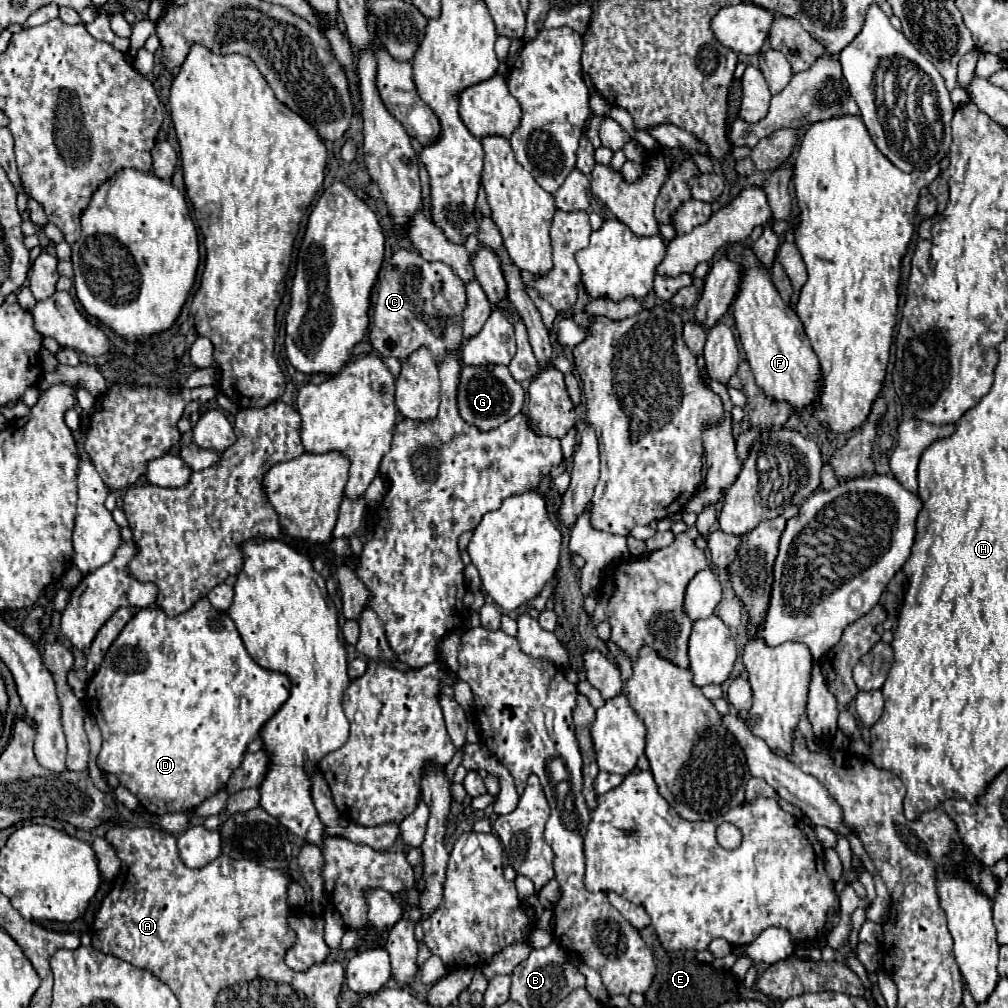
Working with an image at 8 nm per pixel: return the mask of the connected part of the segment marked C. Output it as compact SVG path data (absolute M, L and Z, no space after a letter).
M400 249L378 273L378 283L372 297L370 343L384 357L396 357L400 363L408 361L408 353L428 347L436 365L444 363L448 353L458 355L464 343L462 313L466 309L466 283L436 261L424 261L416 251Z

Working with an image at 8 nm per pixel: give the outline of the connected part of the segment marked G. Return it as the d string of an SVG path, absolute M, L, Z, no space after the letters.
M504 365L490 367L462 367L460 383L458 383L458 411L464 421L476 425L480 431L498 429L502 423L512 419L522 411L524 405L524 389L510 375Z

